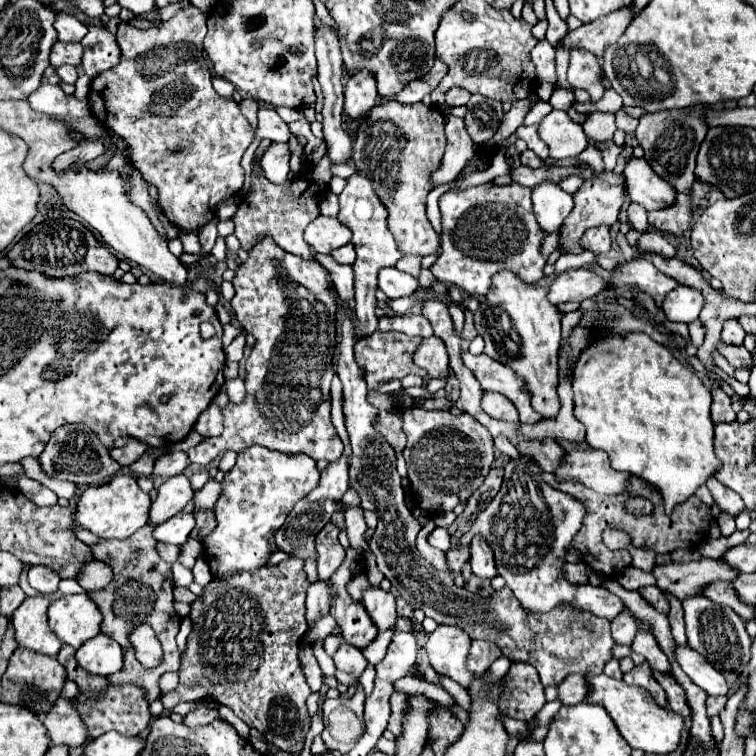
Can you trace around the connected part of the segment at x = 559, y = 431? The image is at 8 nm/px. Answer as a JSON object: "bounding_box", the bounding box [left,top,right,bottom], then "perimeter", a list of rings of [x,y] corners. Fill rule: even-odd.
{"bounding_box":[519,380,585,442],"perimeter":[[[561,380],[563,384],[559,384],[557,392],[559,392],[559,402],[561,402],[561,410],[555,418],[545,418],[537,424],[519,424],[521,434],[525,438],[565,438],[569,442],[583,442],[585,440],[585,430],[583,424],[579,424],[573,418],[573,392],[571,392],[571,382]]]}

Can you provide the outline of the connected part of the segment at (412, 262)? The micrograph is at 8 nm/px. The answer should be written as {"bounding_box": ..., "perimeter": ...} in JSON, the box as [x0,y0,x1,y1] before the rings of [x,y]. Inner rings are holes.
{"bounding_box":[395,256,422,280],"perimeter":[[[404,256],[395,264],[395,267],[400,271],[411,274],[418,280],[421,271],[421,261],[422,257],[420,256]]]}

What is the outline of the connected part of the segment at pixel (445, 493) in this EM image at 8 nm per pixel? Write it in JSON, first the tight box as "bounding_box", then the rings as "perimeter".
{"bounding_box":[401,408,493,516],"perimeter":[[[407,408],[401,414],[403,418],[403,432],[407,436],[407,446],[403,450],[407,460],[407,474],[411,482],[413,496],[417,506],[427,512],[429,516],[453,510],[457,504],[467,502],[469,496],[483,484],[491,462],[493,462],[493,438],[485,426],[481,426],[471,414],[463,412],[459,416],[451,414],[449,410],[423,410],[423,408]]]}

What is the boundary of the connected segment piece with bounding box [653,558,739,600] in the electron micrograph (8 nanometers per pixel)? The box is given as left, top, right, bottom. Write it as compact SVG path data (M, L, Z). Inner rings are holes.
M701 558L699 562L687 562L687 564L669 562L663 566L655 566L653 574L657 578L657 586L661 590L671 592L679 600L697 596L699 590L707 586L707 582L717 582L717 580L733 582L739 576L723 560L713 560L713 558Z

